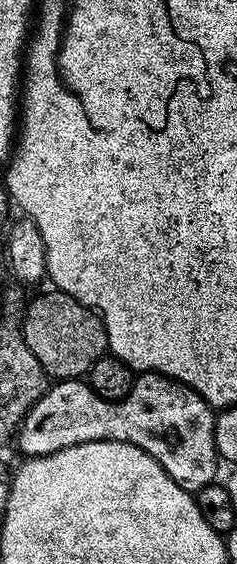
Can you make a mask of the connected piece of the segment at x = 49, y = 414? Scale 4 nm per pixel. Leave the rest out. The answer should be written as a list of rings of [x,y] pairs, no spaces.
[[[142,373],[135,378],[132,389],[122,399],[101,399],[90,388],[89,382],[79,379],[64,379],[47,386],[45,393],[32,405],[32,409],[22,418],[22,424],[16,428],[16,444],[23,456],[51,455],[65,447],[75,447],[81,443],[112,441],[113,443],[131,443],[144,453],[151,455],[163,469],[180,485],[191,493],[215,482],[220,466],[220,458],[213,441],[213,425],[216,411],[205,403],[191,387],[186,387],[166,375]]]

